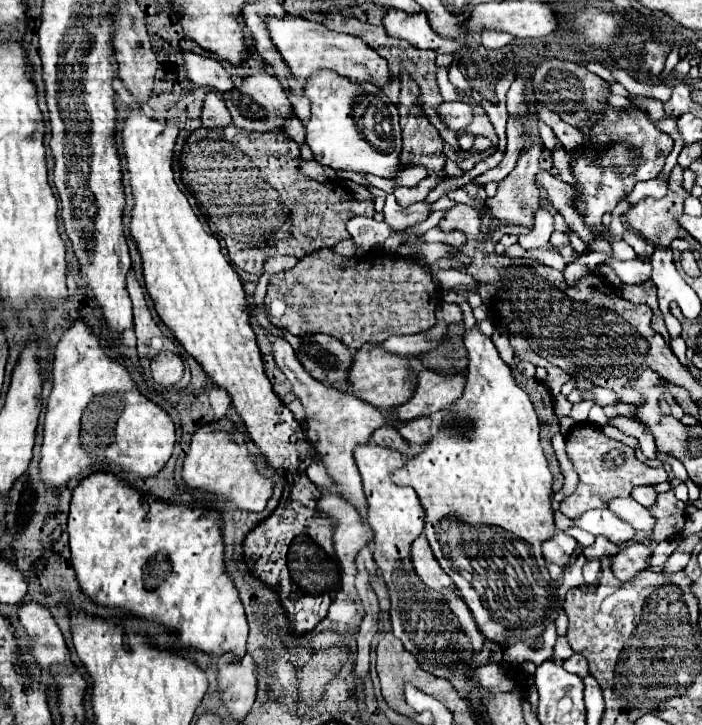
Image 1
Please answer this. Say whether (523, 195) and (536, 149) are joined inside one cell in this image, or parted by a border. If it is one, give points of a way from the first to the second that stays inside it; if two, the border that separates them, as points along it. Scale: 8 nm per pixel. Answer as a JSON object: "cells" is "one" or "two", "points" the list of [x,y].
{"cells":"one","points":[[529,172]]}

